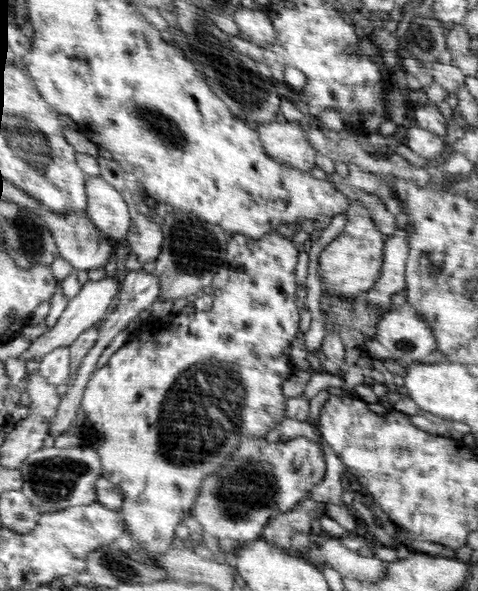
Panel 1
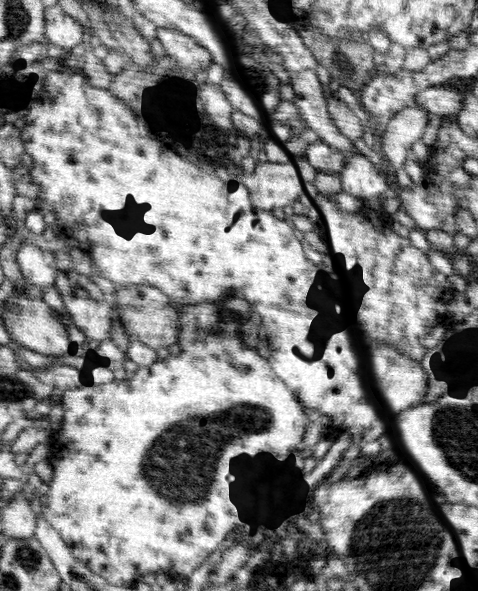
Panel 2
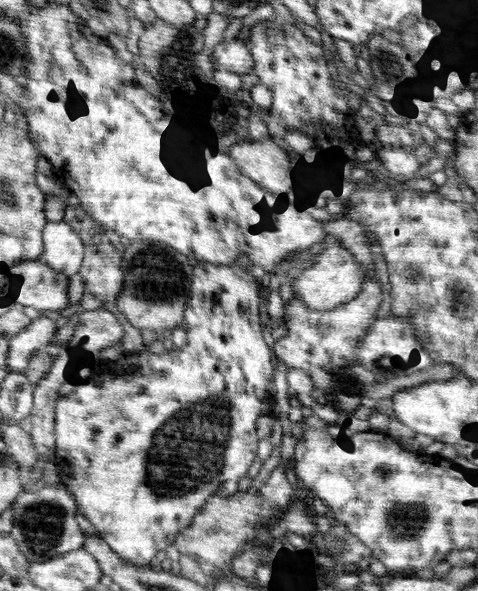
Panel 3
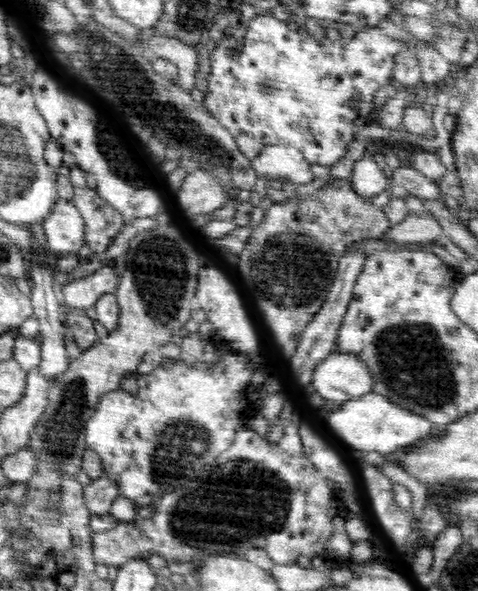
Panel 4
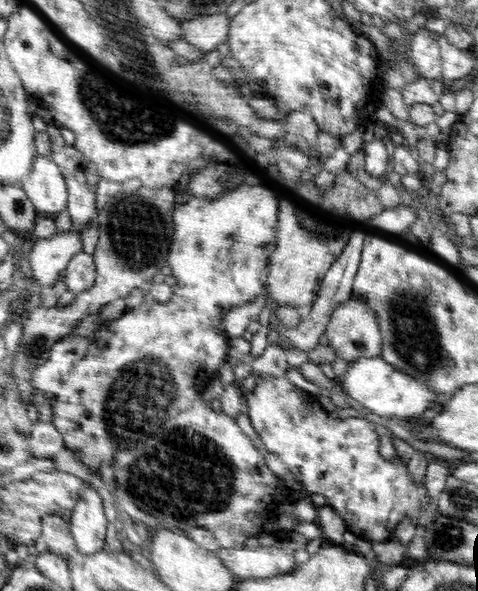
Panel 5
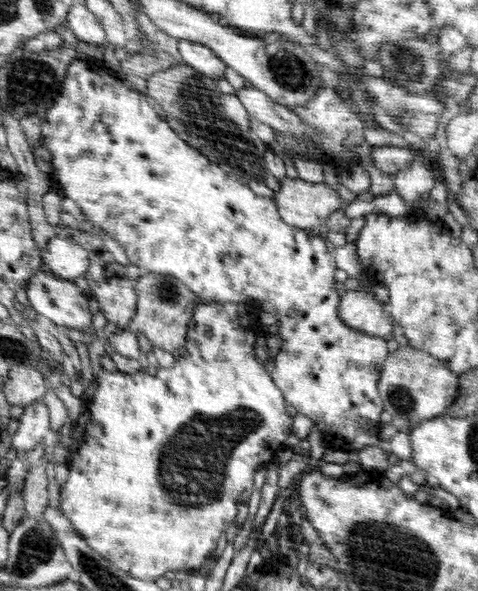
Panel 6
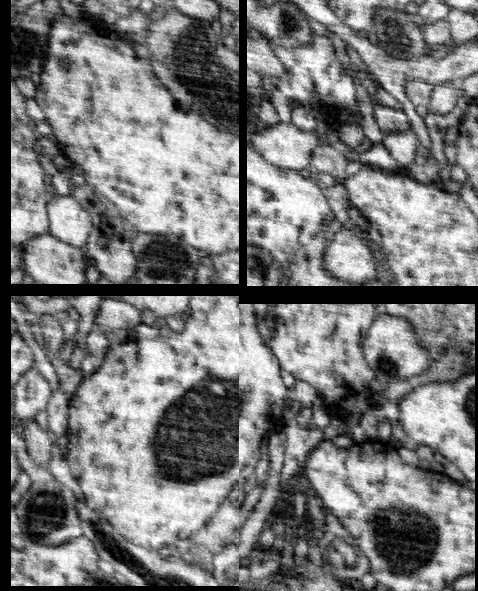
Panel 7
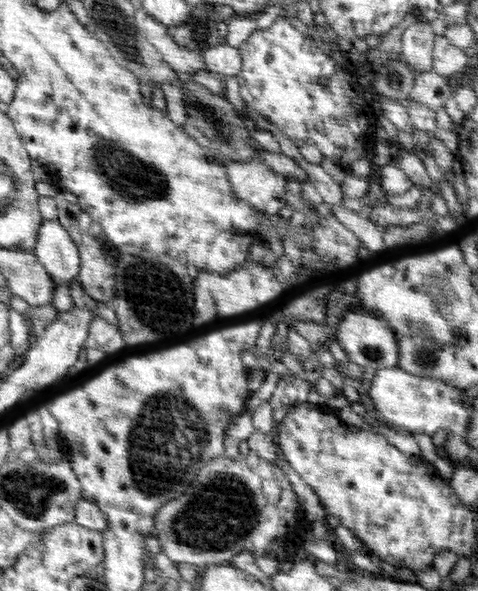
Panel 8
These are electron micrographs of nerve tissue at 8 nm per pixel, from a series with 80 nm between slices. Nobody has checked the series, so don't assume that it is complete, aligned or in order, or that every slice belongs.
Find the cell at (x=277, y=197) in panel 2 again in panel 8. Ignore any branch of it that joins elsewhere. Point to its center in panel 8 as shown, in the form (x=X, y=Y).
(x=254, y=183)

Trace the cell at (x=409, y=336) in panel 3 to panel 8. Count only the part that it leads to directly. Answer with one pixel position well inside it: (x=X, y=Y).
(x=369, y=342)

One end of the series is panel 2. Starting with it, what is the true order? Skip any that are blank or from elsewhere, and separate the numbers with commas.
2, 6, 7, 3, 1, 8, 5, 4

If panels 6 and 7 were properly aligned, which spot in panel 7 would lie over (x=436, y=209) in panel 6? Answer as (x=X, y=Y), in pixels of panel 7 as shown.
(x=429, y=165)

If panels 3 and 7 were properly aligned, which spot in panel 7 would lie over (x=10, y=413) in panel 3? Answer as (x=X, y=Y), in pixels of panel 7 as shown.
(x=26, y=400)

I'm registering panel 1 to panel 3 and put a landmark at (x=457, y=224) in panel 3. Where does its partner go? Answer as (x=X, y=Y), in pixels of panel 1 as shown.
(x=477, y=219)

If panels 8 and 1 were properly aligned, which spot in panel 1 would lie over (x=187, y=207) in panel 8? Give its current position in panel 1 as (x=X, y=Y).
(x=217, y=166)

